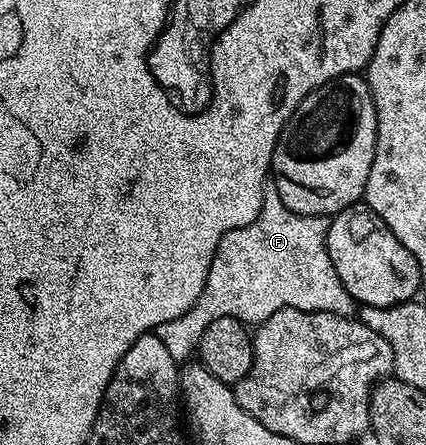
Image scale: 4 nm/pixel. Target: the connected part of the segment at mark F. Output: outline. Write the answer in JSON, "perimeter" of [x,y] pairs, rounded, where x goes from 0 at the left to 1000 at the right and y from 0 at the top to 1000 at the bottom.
{"perimeter":[[[638,416],[627,418],[610,479],[601,479],[601,497],[592,497],[592,506],[573,506],[563,515],[526,524],[516,551],[507,551],[507,569],[488,604],[488,631],[479,631],[479,649],[469,667],[460,667],[451,694],[413,712],[413,721],[385,721],[385,730],[366,737],[366,751],[394,784],[394,796],[423,820],[434,818],[462,791],[469,757],[479,757],[479,739],[488,739],[488,730],[498,730],[507,712],[545,712],[580,730],[603,730],[669,690],[829,710],[836,697],[831,672],[817,649],[808,649],[789,613],[789,596],[779,596],[779,578],[770,578],[765,526],[772,512],[772,490],[685,479],[685,470],[676,470],[676,461],[657,452],[653,427]]]}

